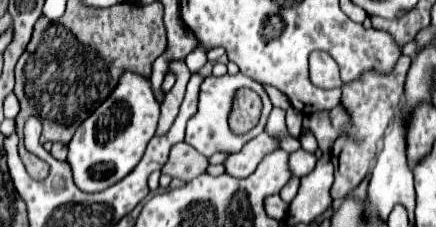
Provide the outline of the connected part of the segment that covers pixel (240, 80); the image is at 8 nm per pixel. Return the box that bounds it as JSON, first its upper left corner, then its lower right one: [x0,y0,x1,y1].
[186,74,272,156]

